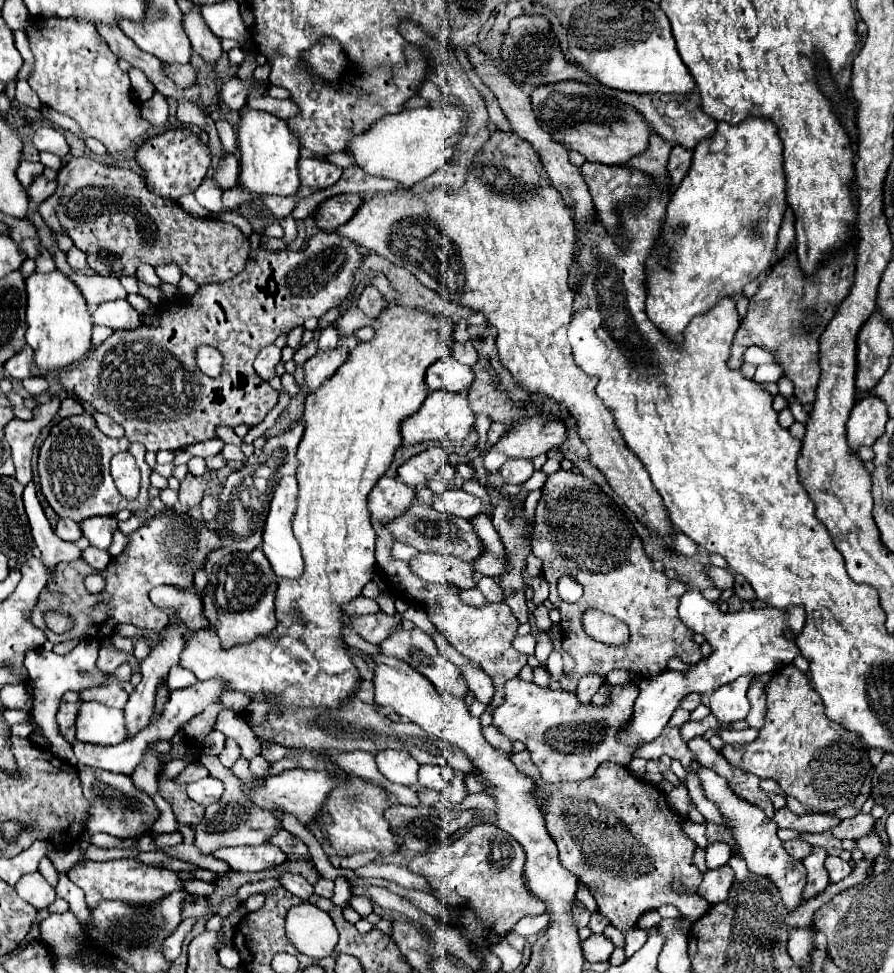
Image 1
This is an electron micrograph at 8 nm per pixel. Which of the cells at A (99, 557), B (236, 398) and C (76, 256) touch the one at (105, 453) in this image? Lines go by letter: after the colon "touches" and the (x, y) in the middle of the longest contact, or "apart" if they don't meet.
A: apart
B: touches (136, 442)
C: apart

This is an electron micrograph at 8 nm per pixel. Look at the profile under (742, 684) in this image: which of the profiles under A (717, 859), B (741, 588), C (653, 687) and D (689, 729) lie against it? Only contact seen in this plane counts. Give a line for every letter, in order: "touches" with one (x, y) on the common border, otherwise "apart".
A: apart
B: apart
C: touches (730, 681)
D: touches (715, 716)

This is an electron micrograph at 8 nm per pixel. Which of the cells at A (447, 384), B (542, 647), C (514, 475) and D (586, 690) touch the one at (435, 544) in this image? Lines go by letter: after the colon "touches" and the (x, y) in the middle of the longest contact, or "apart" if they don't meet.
A: apart
B: apart
C: apart
D: apart

